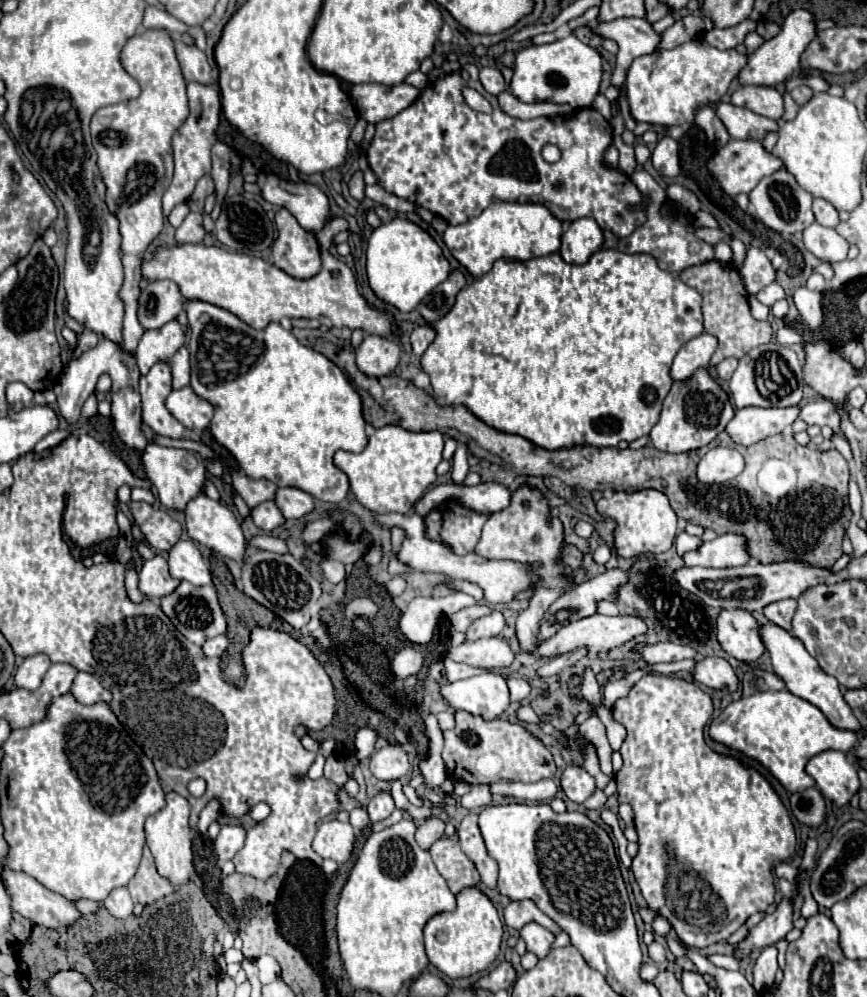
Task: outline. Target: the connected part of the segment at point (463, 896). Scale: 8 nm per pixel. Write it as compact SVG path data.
M478 886L460 890L456 894L456 904L458 906L454 912L440 912L424 926L428 960L450 978L470 976L486 970L496 960L504 934L494 902Z

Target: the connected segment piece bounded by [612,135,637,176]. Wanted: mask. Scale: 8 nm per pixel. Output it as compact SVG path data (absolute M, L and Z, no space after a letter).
M619 135L613 136L612 144L616 146L616 148L619 151L619 161L618 161L619 170L630 176L637 166L637 162L634 156L634 147L624 144Z

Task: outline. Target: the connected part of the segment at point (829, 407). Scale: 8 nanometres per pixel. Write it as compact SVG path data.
M814 400L802 406L800 410L800 418L806 424L818 424L818 426L830 426L834 430L836 436L842 436L840 432L840 414L836 410L836 406L830 400Z

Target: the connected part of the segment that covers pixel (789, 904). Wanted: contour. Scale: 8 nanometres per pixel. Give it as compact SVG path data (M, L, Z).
M782 898L782 902L776 906L776 912L764 916L764 920L748 932L746 940L740 944L738 956L746 956L754 948L778 944L792 930L792 912L794 912L794 900Z

